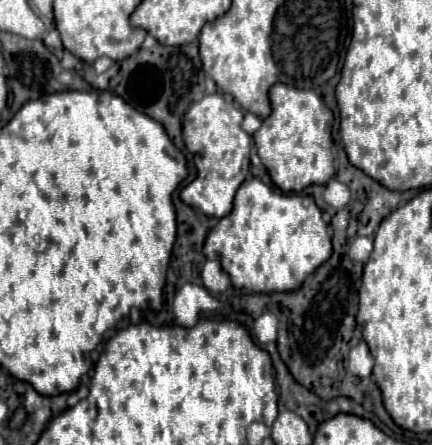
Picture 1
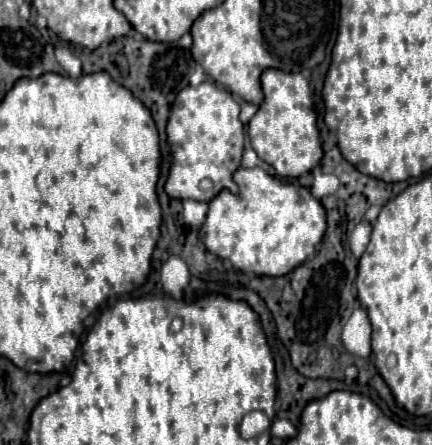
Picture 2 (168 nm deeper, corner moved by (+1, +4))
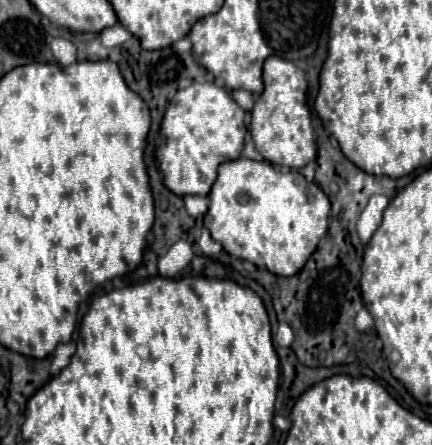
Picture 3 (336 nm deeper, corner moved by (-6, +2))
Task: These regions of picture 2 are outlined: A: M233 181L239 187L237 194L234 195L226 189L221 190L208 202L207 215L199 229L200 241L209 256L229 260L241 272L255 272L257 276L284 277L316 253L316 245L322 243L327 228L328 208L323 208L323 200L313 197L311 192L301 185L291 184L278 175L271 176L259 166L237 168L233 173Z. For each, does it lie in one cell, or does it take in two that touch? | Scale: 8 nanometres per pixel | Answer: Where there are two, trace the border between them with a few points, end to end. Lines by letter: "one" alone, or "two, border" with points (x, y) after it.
A: one

